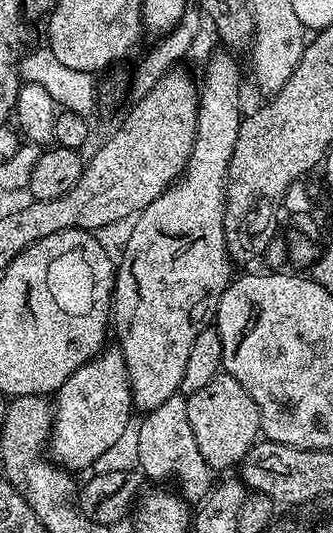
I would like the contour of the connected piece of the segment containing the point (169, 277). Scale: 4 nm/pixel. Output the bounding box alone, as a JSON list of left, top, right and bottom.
[112,49,243,414]

